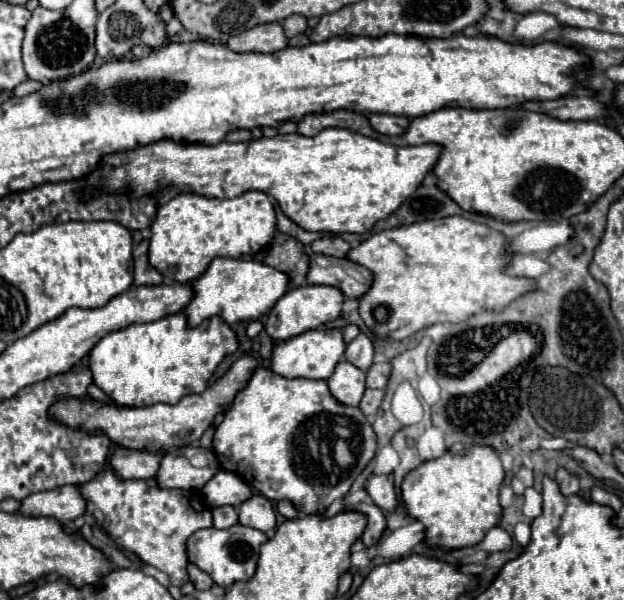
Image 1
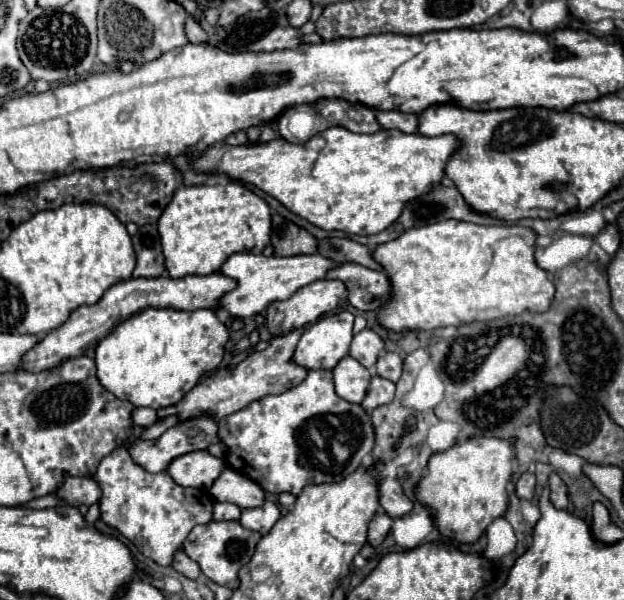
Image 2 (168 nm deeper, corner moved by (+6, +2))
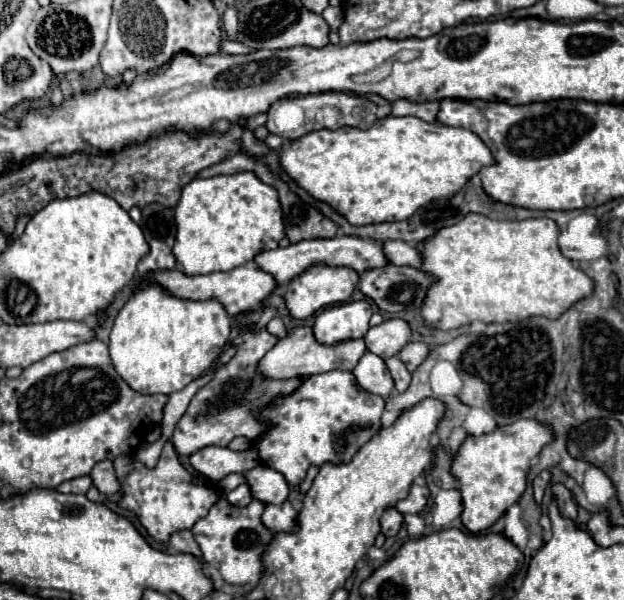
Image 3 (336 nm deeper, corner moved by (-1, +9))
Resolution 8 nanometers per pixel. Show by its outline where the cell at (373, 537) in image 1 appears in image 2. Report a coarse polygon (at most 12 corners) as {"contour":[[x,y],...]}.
{"contour":[[378,511],[368,525],[368,543],[384,541],[392,519]]}

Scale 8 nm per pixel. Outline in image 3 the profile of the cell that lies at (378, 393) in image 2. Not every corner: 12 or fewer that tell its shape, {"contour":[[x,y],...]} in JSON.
{"contour":[[399,356],[387,360],[397,392],[405,392],[411,374]]}

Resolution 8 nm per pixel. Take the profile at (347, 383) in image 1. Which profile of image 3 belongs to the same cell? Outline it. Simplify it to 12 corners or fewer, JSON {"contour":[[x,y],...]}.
{"contour":[[365,352],[353,374],[357,384],[383,398],[395,382],[383,358]]}

